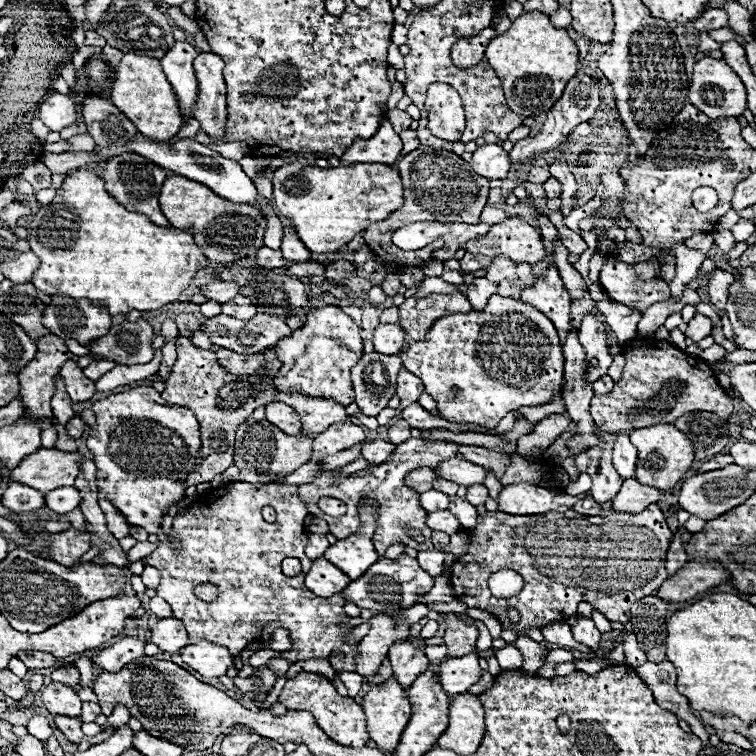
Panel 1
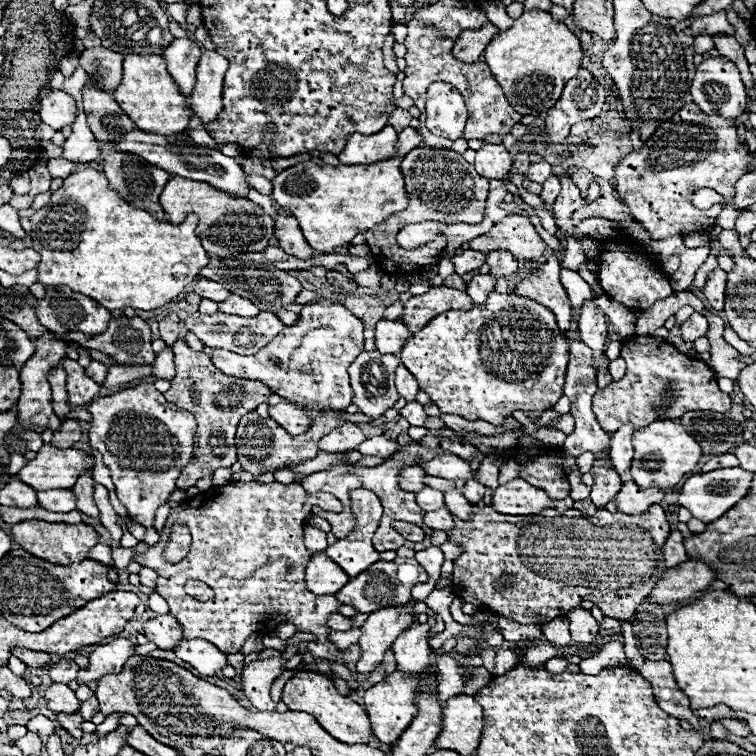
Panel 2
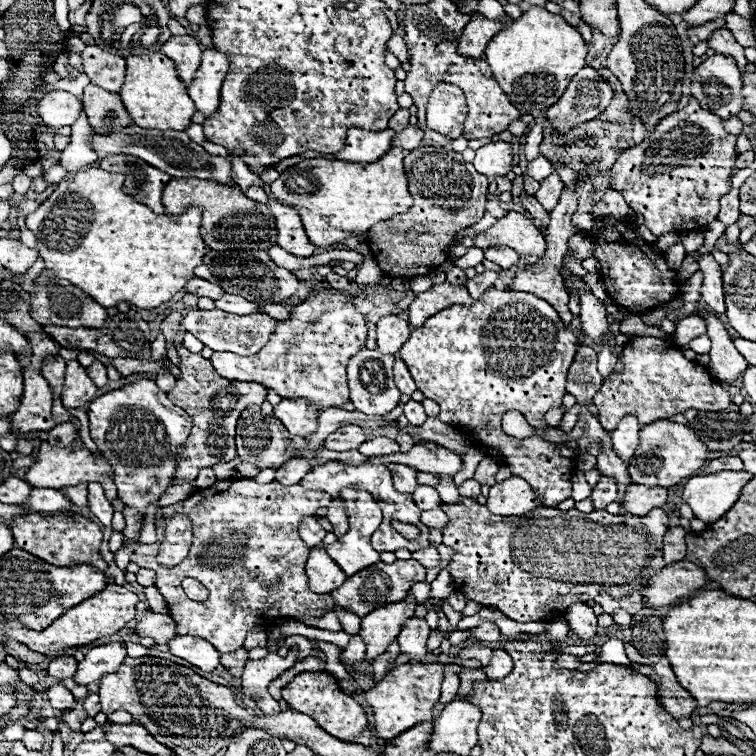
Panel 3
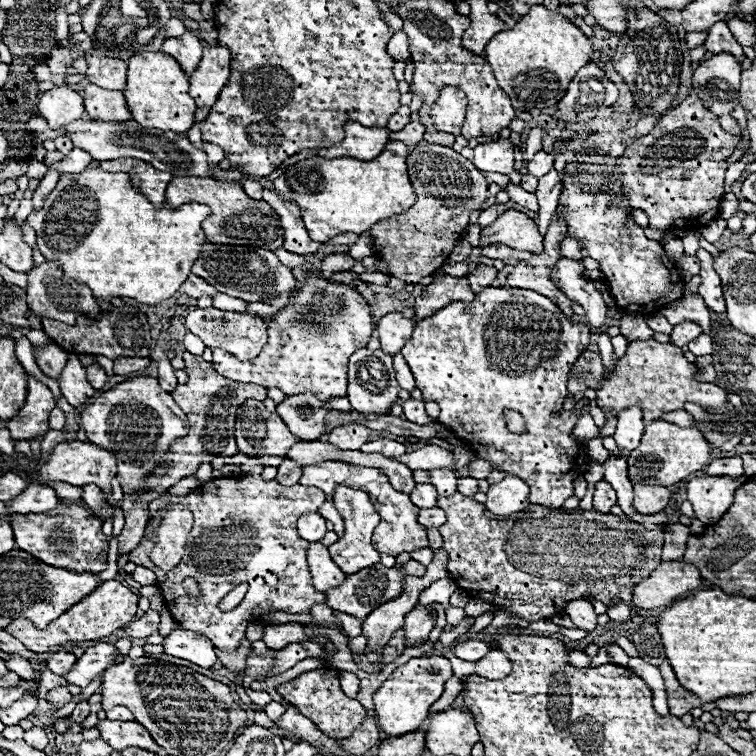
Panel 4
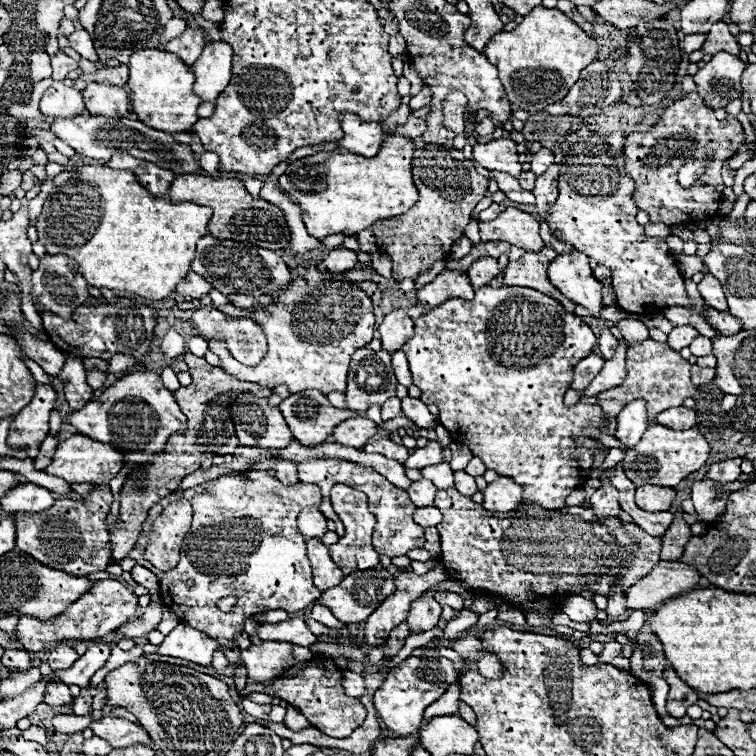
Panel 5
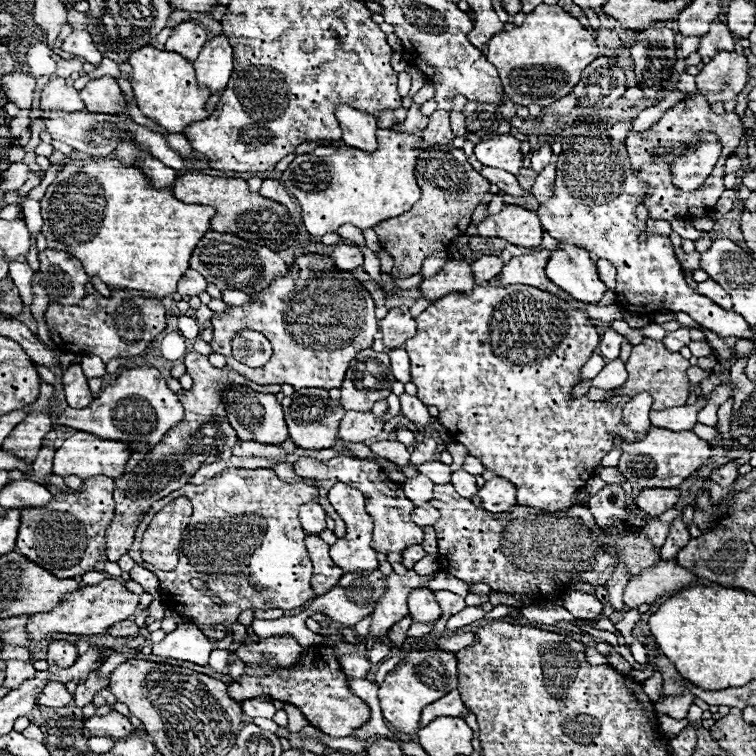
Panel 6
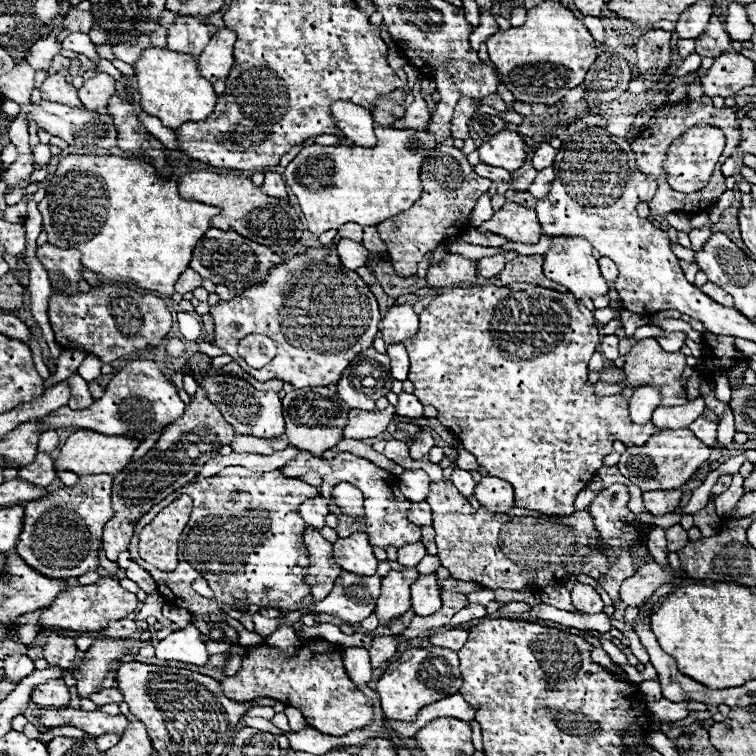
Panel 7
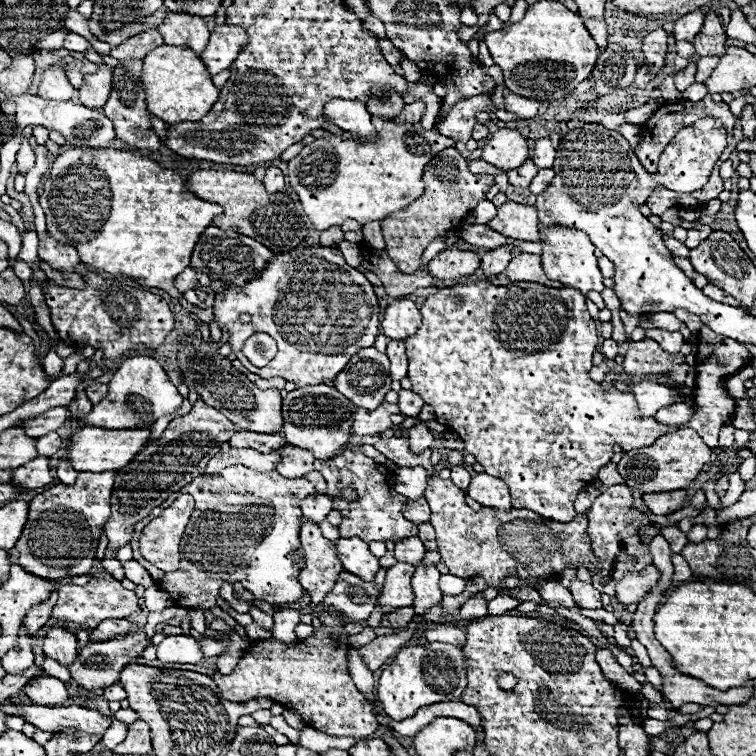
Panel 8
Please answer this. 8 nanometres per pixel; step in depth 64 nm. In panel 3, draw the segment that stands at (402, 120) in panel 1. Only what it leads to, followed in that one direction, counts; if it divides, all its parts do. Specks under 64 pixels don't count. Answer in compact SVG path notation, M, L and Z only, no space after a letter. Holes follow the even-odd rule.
M400 108L400 110L390 118L388 126L390 126L394 132L402 132L402 130L408 126L408 118L410 118L408 108Z

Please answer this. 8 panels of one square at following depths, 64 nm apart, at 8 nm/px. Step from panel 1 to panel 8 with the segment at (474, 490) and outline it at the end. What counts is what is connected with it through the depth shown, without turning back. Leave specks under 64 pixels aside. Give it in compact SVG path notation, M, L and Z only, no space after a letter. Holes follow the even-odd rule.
M452 466L450 470L452 470L452 478L450 478L450 480L452 480L460 490L468 492L468 486L470 486L470 480L472 480L472 476L468 474L468 470L462 468L462 466Z

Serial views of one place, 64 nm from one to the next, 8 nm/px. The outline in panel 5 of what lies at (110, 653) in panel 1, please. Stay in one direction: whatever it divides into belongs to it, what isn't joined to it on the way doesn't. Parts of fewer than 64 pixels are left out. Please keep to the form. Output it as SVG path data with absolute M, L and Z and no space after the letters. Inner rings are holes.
M96 644L96 646L90 646L86 650L86 654L82 654L76 664L72 668L68 668L68 672L54 672L58 680L62 680L64 684L76 684L80 688L86 688L90 678L100 670L104 668L106 660L110 656L110 646L108 644Z

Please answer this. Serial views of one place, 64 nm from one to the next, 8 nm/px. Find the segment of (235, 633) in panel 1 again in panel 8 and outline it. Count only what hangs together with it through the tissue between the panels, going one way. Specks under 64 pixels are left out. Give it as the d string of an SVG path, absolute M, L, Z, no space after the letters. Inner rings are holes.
M242 464L228 466L218 474L202 474L178 492L155 507L151 514L159 516L179 497L179 493L192 494L196 508L184 532L184 548L180 568L176 572L162 572L148 564L139 552L139 539L143 528L154 518L150 514L139 521L130 541L133 559L150 572L154 582L172 596L174 604L184 608L210 610L216 606L222 582L240 582L254 594L254 600L270 604L292 604L304 596L298 574L304 568L304 552L300 548L300 502L314 494L314 486L306 478L284 478L276 470L256 472Z

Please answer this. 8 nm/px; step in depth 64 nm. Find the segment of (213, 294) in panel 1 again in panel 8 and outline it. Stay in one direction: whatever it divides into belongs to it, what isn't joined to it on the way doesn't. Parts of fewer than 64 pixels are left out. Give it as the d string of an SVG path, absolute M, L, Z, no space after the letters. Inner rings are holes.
M186 268L184 272L180 272L180 276L176 276L174 286L176 286L180 292L186 292L186 290L194 290L196 282L198 282L198 274L196 274L192 268Z

